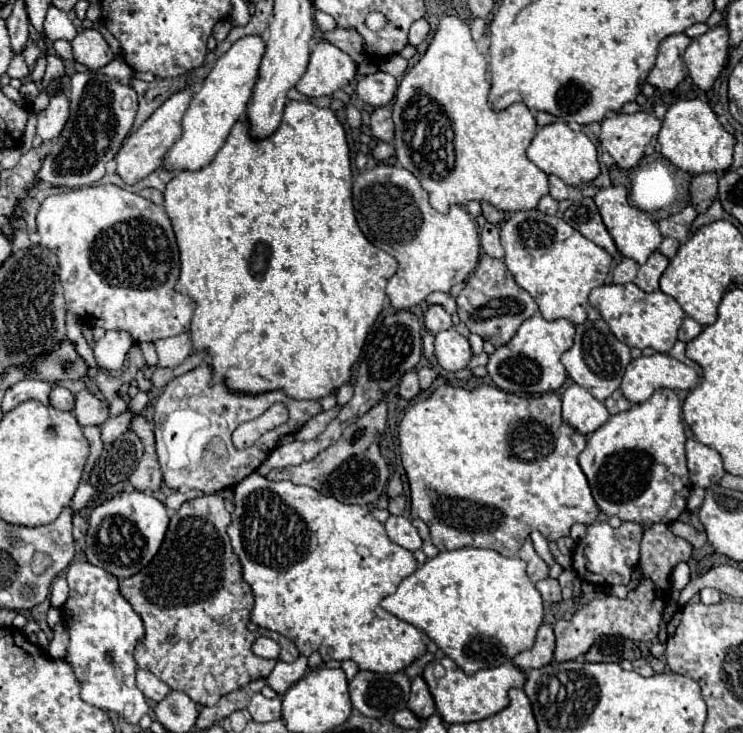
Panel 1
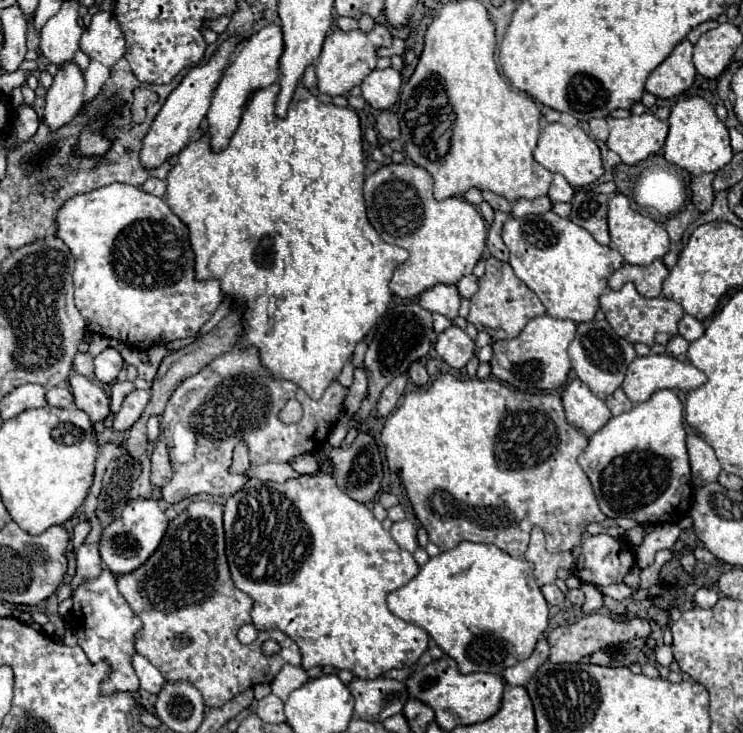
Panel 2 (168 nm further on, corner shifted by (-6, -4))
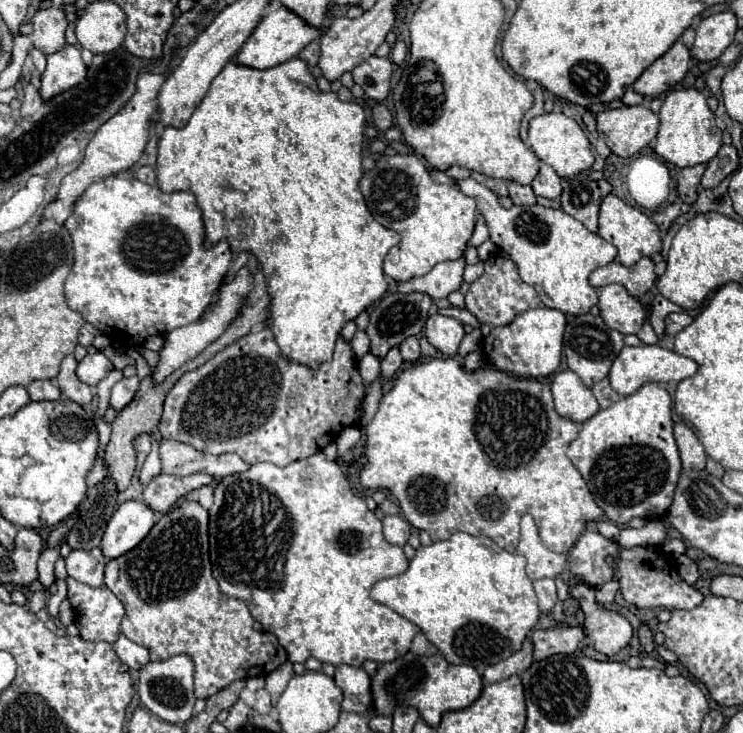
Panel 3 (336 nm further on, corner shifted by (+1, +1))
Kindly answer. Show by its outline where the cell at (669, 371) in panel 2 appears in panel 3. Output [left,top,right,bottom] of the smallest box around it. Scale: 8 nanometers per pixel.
[609,345,697,395]

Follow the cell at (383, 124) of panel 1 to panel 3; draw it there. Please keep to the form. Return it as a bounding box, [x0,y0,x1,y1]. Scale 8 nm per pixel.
[373,103,393,131]

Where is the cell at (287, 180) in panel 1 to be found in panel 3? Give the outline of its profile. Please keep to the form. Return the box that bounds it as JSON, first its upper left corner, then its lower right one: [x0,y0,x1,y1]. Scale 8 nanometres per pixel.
[157,57,399,371]

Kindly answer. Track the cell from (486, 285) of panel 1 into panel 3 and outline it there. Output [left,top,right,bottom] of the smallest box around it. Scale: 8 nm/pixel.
[465,253,543,327]

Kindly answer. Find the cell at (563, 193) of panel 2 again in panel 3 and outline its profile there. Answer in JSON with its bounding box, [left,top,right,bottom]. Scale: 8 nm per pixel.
[531,165,561,199]

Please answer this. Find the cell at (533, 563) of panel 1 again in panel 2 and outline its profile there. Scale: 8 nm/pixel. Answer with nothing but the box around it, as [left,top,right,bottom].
[524,526,562,586]

